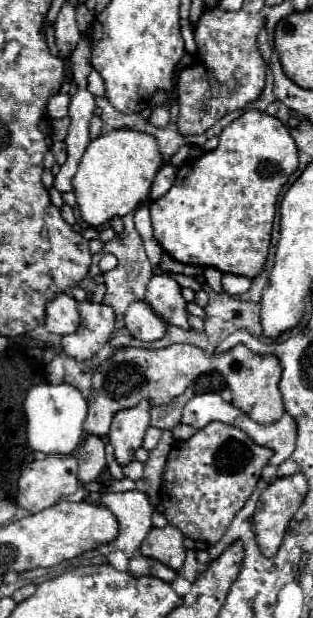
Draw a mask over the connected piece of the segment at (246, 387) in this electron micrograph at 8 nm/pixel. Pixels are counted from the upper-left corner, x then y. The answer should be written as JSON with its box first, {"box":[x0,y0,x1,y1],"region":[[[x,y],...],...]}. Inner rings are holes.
{"box":[215,346,285,424],"region":[[[235,346],[229,352],[215,356],[215,370],[223,374],[223,378],[231,388],[233,406],[243,410],[251,420],[259,424],[273,424],[283,416],[285,408],[279,392],[281,364],[275,356],[257,356],[245,346]]]}

